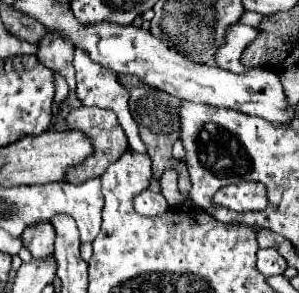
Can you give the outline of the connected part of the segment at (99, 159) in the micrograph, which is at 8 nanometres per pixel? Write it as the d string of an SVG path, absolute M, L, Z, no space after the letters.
M80 106L80 108L72 110L72 112L66 116L66 126L68 126L68 130L78 130L78 132L82 132L84 136L88 136L88 138L92 140L92 146L94 146L92 156L88 156L88 158L84 160L84 164L80 164L80 166L76 166L76 168L68 168L68 176L64 178L64 182L68 182L68 184L82 184L84 180L102 176L102 172L104 172L112 162L120 160L120 156L130 148L130 146L128 146L128 138L124 136L124 130L120 128L114 112L100 110L100 108Z

